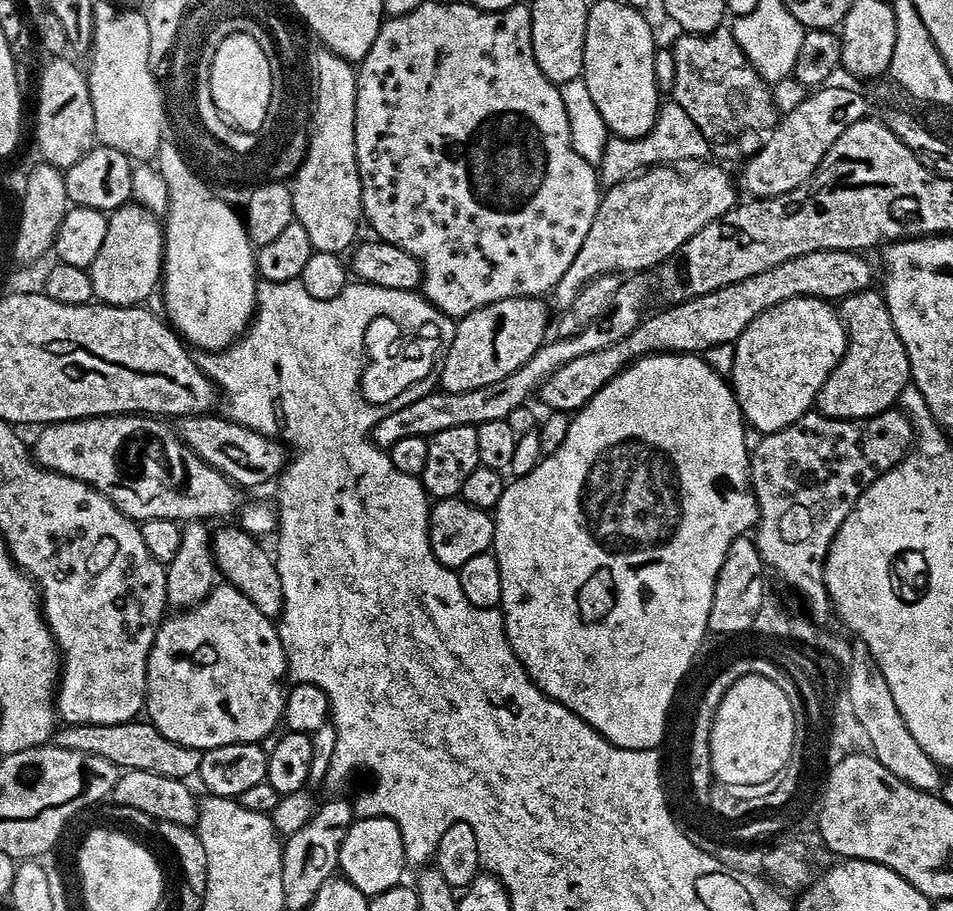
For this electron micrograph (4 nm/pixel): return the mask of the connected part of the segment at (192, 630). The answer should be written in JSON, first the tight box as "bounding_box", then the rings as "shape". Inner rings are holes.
{"bounding_box":[146,582,289,754],"shape":[[[227,582],[217,583],[216,587],[212,589],[212,593],[209,594],[201,604],[197,604],[196,607],[190,608],[184,611],[181,611],[179,614],[176,614],[176,617],[165,619],[164,623],[160,626],[160,632],[156,635],[156,641],[154,642],[154,646],[152,647],[152,653],[150,654],[150,658],[148,659],[148,699],[146,701],[146,716],[147,719],[155,726],[158,731],[162,734],[166,734],[166,738],[170,738],[170,742],[178,742],[182,746],[190,746],[194,750],[198,750],[201,754],[209,752],[210,750],[218,750],[218,746],[234,746],[235,744],[258,744],[264,741],[267,741],[267,736],[271,734],[272,731],[275,730],[276,727],[281,727],[282,721],[284,719],[284,701],[286,699],[286,687],[284,688],[284,676],[289,675],[288,670],[288,659],[286,658],[286,654],[284,653],[284,647],[282,646],[282,642],[280,641],[280,629],[274,623],[273,620],[262,614],[261,610],[258,610],[258,606],[254,604],[246,596],[246,594],[242,594],[239,589],[237,589],[234,585],[229,584]]]}

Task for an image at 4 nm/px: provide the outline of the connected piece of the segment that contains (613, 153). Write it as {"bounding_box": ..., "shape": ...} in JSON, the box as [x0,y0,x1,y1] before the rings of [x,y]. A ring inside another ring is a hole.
{"bounding_box":[598,102,710,186],"shape":[[[668,102],[661,107],[656,125],[642,138],[609,139],[607,146],[604,147],[604,159],[598,165],[598,175],[605,185],[611,186],[657,166],[680,166],[685,162],[707,161],[708,151],[710,151],[708,139],[694,126],[690,114],[679,111],[675,103]]]}

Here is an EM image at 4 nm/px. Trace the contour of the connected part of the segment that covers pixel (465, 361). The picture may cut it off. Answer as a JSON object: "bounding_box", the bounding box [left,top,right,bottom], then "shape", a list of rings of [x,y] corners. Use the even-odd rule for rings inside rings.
{"bounding_box":[439,296,550,394],"shape":[[[530,296],[510,298],[463,317],[456,325],[456,337],[439,369],[439,387],[445,392],[462,394],[510,378],[549,339],[550,320],[548,324],[548,308],[544,303],[543,299]]]}

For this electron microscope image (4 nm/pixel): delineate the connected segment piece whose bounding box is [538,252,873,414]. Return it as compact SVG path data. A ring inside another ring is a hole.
M855 252L806 254L802 258L782 262L782 266L766 270L766 274L746 278L734 286L726 286L714 294L699 296L685 304L665 307L665 312L660 312L657 316L649 315L641 320L640 325L622 342L606 350L586 354L583 358L574 358L574 362L566 362L566 366L553 373L538 389L538 400L540 396L541 402L552 412L575 414L581 412L612 379L644 356L654 356L661 352L678 352L681 356L704 354L711 347L722 346L724 343L735 345L743 332L763 312L782 302L790 302L803 296L843 302L847 296L867 292L873 287L872 268L864 258Z

